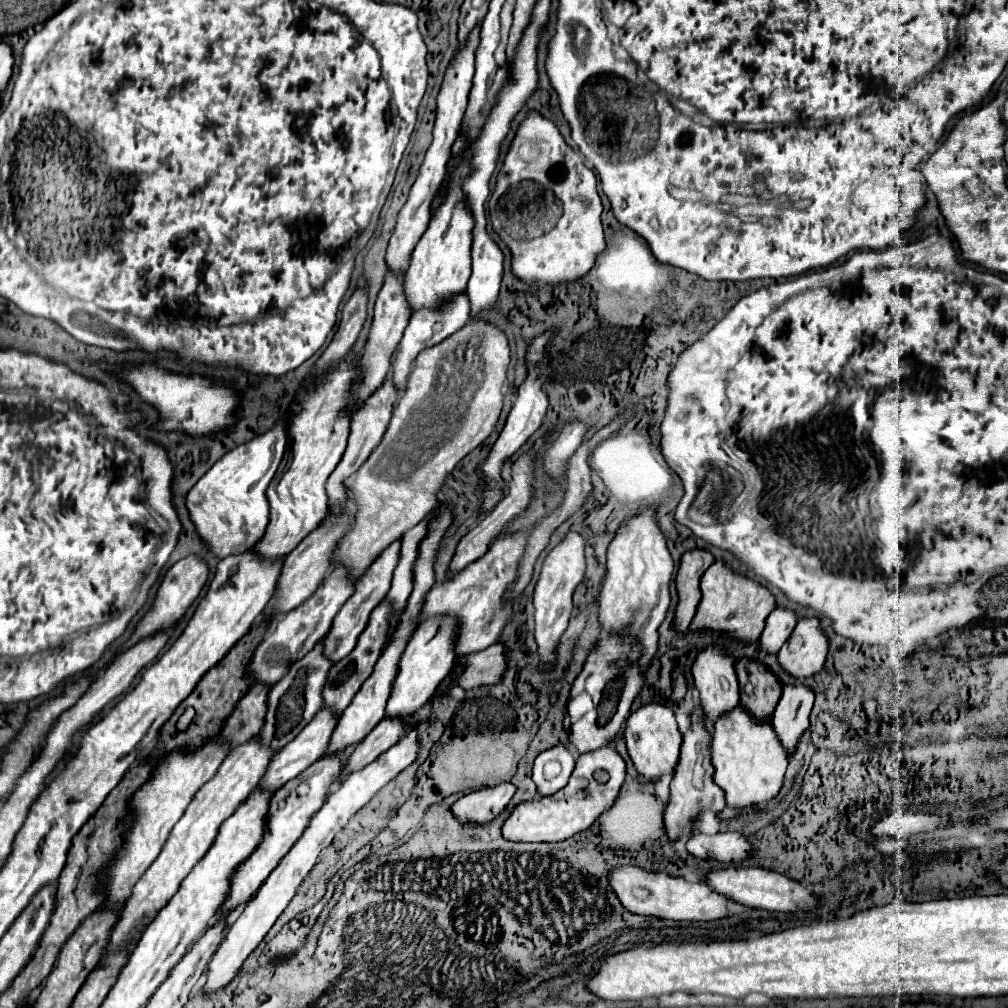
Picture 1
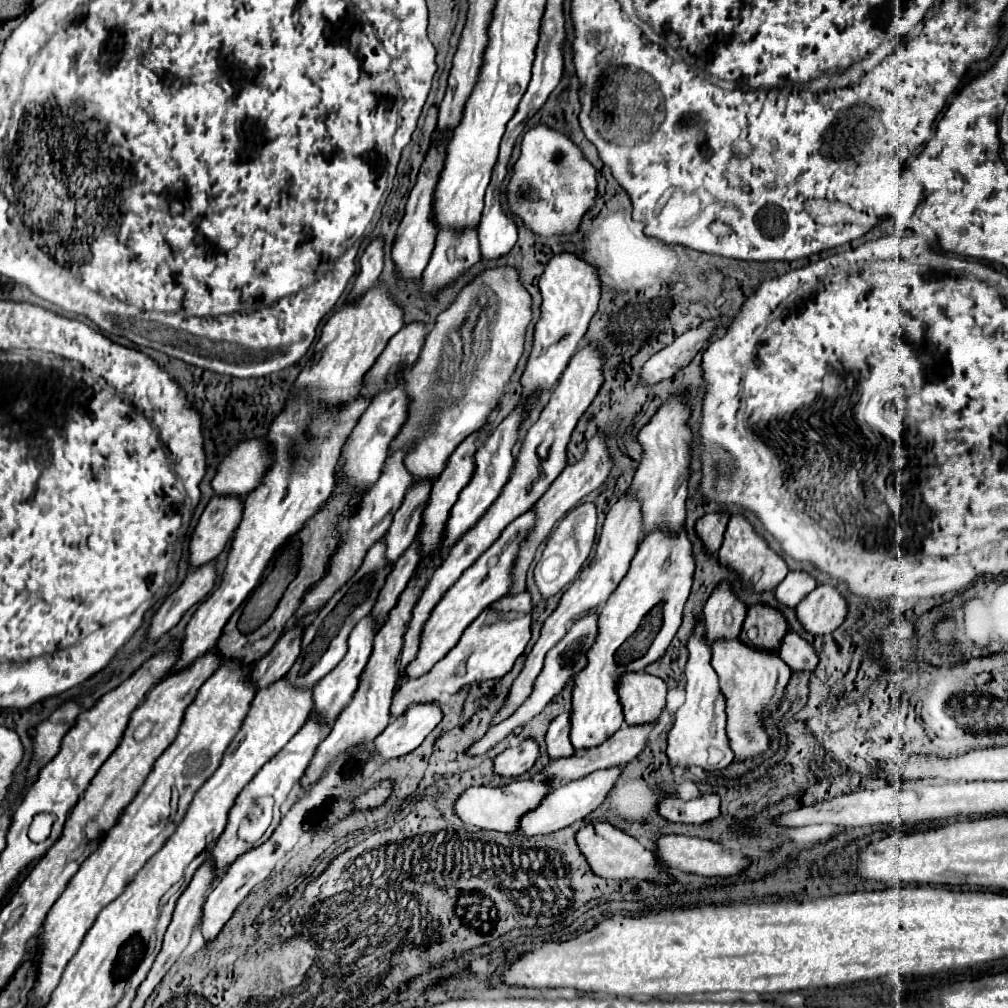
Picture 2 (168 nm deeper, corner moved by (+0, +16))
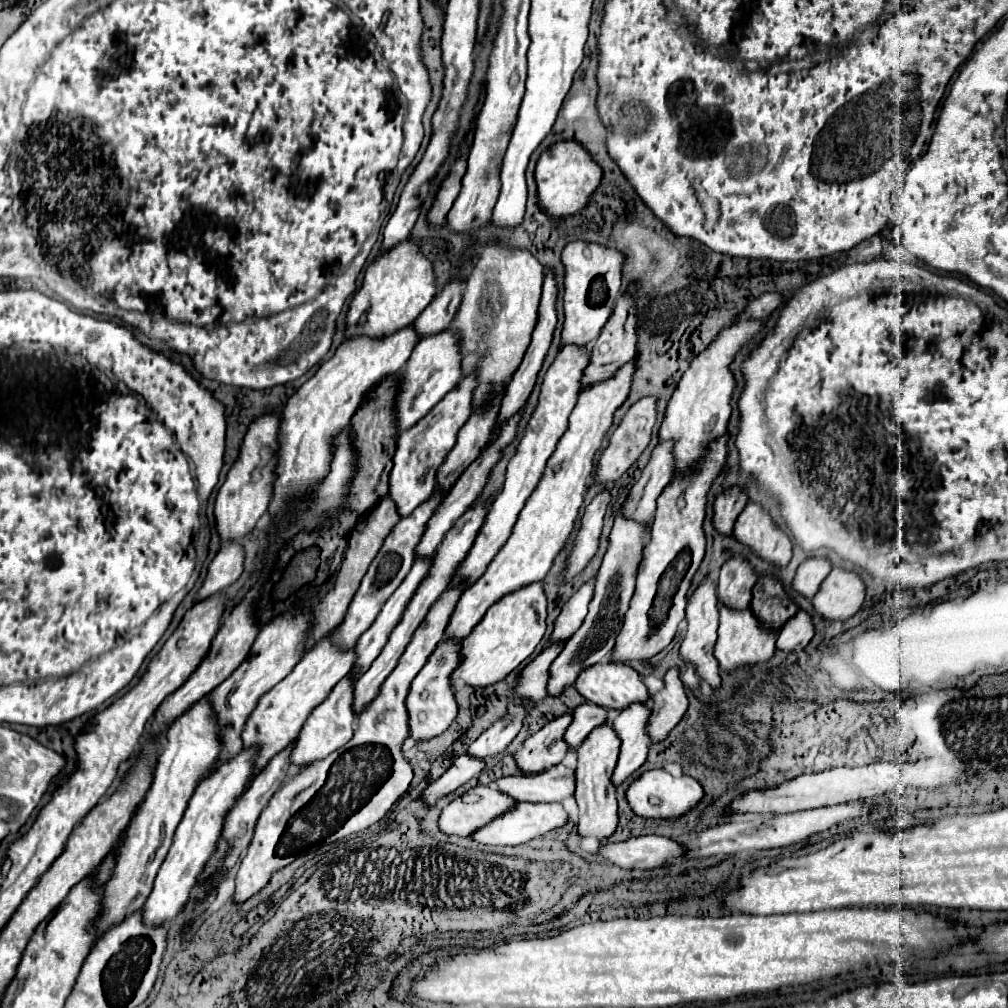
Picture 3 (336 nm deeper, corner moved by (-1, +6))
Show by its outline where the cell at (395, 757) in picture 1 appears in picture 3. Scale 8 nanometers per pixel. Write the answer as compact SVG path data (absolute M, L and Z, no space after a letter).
M440 642L436 652L426 662L426 666L412 680L412 688L406 698L408 724L410 724L408 738L414 738L416 742L426 742L430 738L440 736L454 722L454 718L458 714L458 706L456 706L454 690L452 690L448 678L450 678L450 670L454 670L454 666L458 666L458 650L460 650L460 642Z

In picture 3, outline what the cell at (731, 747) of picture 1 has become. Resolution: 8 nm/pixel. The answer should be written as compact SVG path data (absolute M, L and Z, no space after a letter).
M720 608L720 626L718 626L718 642L714 648L714 656L724 672L736 672L742 666L770 662L776 656L776 632L770 632L760 626L760 622L748 610L734 612L728 608Z

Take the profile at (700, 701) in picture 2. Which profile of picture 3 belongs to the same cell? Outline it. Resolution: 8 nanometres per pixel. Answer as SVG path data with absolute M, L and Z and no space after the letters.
M706 578L692 594L688 606L686 606L686 620L688 620L688 636L684 638L680 646L680 656L688 660L694 668L694 672L712 688L722 688L722 678L718 672L718 662L712 656L714 644L716 644L716 628L718 628L718 598L716 598L716 582Z

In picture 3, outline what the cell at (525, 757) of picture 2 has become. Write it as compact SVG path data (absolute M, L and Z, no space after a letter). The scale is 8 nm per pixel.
M570 714L558 716L544 728L540 728L534 736L530 736L522 750L514 754L516 766L524 774L538 774L542 770L548 770L550 766L556 766L564 754L568 752L568 746L562 742L562 734L566 726L570 724Z

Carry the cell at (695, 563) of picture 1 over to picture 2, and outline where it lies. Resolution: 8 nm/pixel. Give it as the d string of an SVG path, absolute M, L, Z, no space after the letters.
M713 512L713 514L705 514L699 522L697 522L697 532L705 544L705 548L709 550L709 554L717 552L721 548L723 542L723 534L729 522L729 514L727 512Z

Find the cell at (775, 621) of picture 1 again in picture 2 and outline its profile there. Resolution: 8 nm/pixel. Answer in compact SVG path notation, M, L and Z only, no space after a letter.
M793 570L785 576L785 580L777 586L777 600L795 608L813 588L817 586L817 580L803 570Z

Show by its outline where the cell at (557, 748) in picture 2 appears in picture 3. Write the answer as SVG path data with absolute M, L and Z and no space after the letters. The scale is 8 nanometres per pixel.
M582 704L574 710L574 716L572 716L572 722L570 726L566 728L566 734L564 734L564 742L568 744L570 750L578 748L582 744L582 740L586 738L586 734L608 722L608 710L606 708L600 708L600 706L592 706L592 704Z

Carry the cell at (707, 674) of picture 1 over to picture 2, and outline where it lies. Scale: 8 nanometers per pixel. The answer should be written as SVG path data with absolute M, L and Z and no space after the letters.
M719 582L703 608L705 636L713 640L729 640L739 636L747 614L745 602L737 598L729 582Z

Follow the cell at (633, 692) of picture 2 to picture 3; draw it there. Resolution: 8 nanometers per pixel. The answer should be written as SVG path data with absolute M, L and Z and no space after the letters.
M598 664L584 670L576 682L578 692L608 710L624 710L650 700L650 692L640 674L626 664Z

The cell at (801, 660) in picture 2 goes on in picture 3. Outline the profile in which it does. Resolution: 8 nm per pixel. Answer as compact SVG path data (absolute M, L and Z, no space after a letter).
M798 612L790 622L786 622L786 626L782 626L782 630L778 632L778 640L776 640L776 648L784 650L784 652L796 652L796 654L804 654L806 646L810 644L814 636L814 626L810 622L810 614L808 612Z

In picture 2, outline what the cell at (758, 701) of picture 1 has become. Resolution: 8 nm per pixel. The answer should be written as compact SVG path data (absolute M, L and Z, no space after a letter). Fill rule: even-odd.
M755 604L755 606L749 606L749 610L747 610L747 618L743 622L743 630L741 630L739 638L757 648L777 650L781 646L781 640L787 634L787 630L789 630L787 620L777 608L771 608L765 604ZM751 628L757 630L757 636L753 640L749 640L749 636L747 636L747 632Z

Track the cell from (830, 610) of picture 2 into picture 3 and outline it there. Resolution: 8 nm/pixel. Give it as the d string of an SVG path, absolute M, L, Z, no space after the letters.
M834 568L812 598L814 610L824 620L846 622L864 602L864 584L858 574Z

